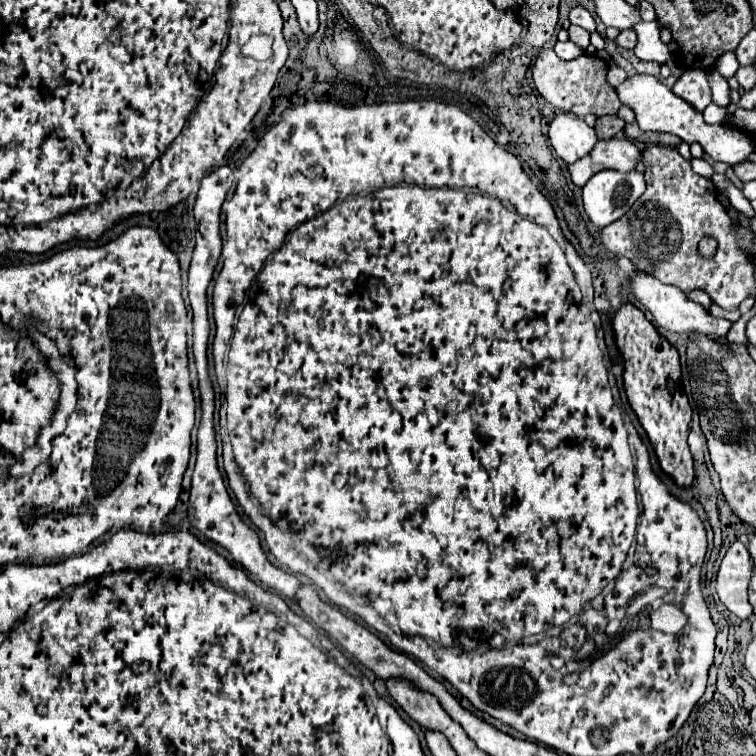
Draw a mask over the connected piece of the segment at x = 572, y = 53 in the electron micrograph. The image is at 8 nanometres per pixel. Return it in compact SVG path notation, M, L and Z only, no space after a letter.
M569 40L569 42L557 42L553 50L555 50L555 52L557 52L557 56L559 56L559 58L563 58L563 60L573 60L573 58L577 58L577 56L581 56L581 54L583 54L583 52L581 52L581 48L579 48L579 46L575 46L571 40Z

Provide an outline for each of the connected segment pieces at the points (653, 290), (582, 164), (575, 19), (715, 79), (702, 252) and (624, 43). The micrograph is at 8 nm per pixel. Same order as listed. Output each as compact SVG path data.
M639 274L637 278L631 278L631 286L633 286L633 294L653 314L655 322L671 332L677 332L677 334L695 334L697 332L697 334L717 338L717 336L727 336L727 332L733 326L733 322L729 322L725 318L711 316L701 304L689 300L679 288L669 286L669 284L661 284L657 278L653 278L649 274Z
M615 136L607 142L597 142L589 156L577 160L569 166L571 180L577 186L585 186L585 182L601 172L601 170L619 170L619 172L633 172L641 158L641 150L623 136Z
M575 6L575 8L569 12L569 22L585 28L587 32L595 32L595 20L593 20L593 16L589 14L589 10L583 8L583 6Z
M711 70L707 72L707 80L711 84L713 90L713 102L719 106L727 106L729 104L729 86L727 86L727 78L723 78L719 74L719 70Z
M705 236L705 238L699 242L697 250L699 250L699 256L701 256L701 258L713 258L715 252L717 252L717 240L711 238L711 236Z
M623 30L619 33L619 36L615 38L615 42L617 42L621 48L635 48L635 44L637 44L637 34L635 34L635 30Z

